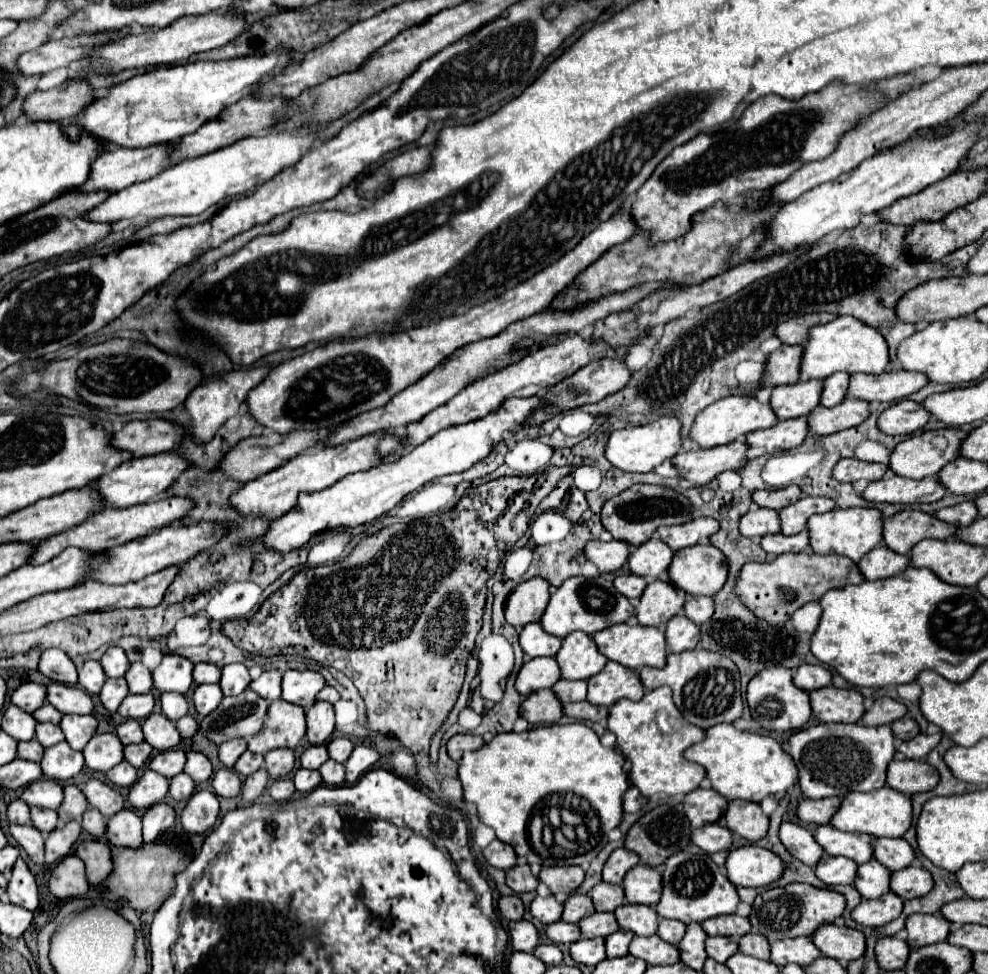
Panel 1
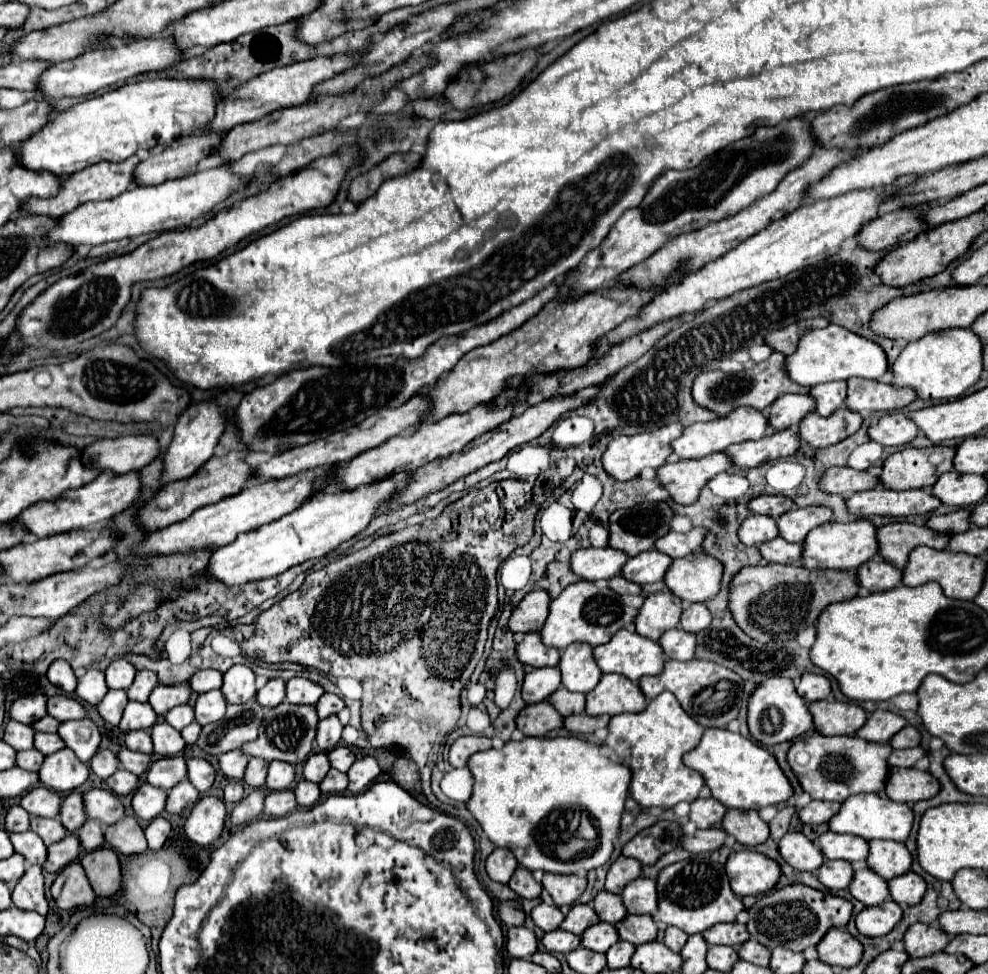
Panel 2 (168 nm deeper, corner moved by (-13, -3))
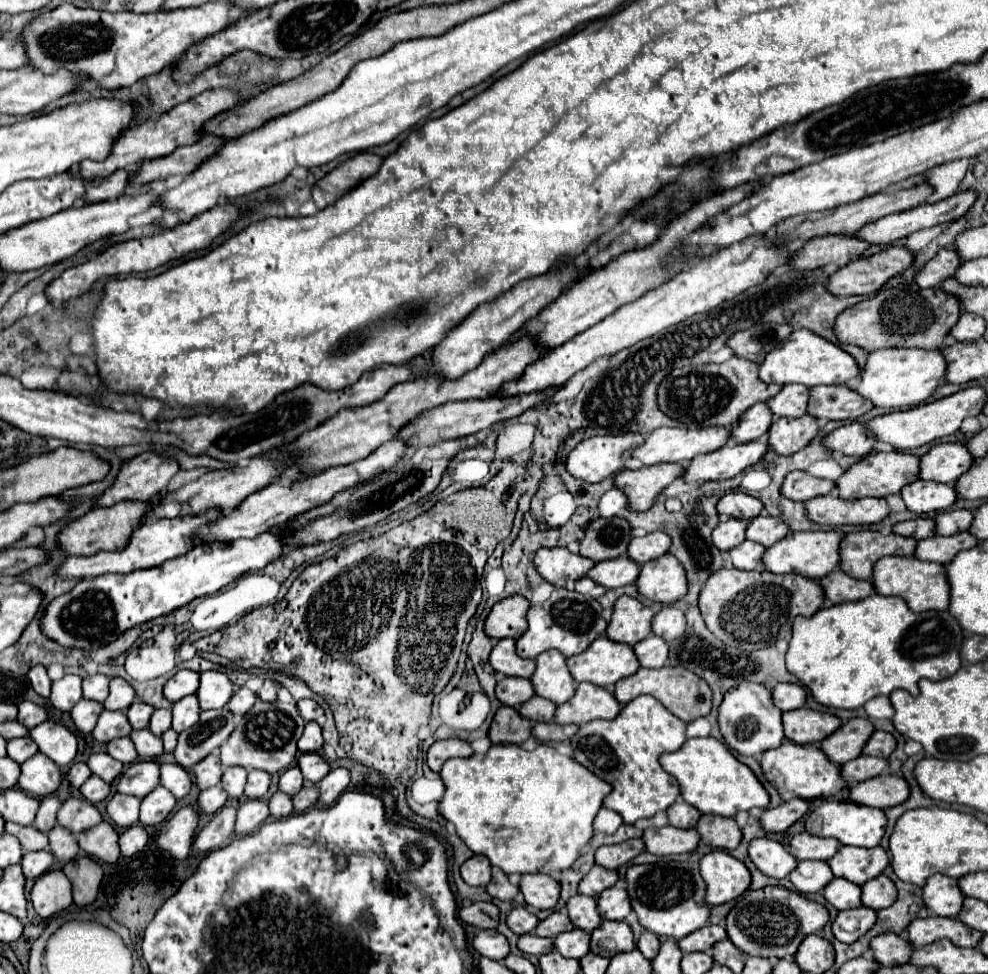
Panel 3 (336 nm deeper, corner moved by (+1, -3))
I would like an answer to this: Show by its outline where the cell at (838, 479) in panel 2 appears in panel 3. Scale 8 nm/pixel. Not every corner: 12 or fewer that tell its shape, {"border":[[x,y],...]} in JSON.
{"border":[[790,471],[780,493],[792,501],[830,495],[834,481]]}

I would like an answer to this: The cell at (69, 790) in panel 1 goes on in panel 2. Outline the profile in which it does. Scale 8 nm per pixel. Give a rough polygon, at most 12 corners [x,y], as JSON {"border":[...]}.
{"border":[[78,791],[64,797],[60,821],[78,831],[84,821],[84,801]]}

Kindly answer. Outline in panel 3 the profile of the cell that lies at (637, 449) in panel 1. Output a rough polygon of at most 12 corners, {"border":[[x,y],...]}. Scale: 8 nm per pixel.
{"border":[[640,433],[590,437],[566,471],[598,483],[624,469]]}

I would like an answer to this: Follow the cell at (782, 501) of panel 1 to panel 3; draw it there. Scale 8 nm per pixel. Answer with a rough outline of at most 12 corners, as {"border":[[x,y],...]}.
{"border":[[746,493],[724,495],[720,517],[754,519],[762,503]]}

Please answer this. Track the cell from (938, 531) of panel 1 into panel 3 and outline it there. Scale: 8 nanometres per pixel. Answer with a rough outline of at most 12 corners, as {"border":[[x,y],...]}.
{"border":[[878,531],[848,533],[840,563],[850,577],[870,579],[886,555],[912,557],[916,541]]}

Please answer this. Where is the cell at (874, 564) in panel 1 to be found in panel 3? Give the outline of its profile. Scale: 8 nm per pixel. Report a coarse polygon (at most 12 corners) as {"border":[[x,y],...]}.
{"border":[[834,569],[820,585],[830,603],[860,601],[874,593],[856,581]]}

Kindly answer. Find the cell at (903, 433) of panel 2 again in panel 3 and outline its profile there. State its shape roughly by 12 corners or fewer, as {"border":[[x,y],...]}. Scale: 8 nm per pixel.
{"border":[[858,421],[836,427],[824,439],[830,453],[864,457],[874,435]]}

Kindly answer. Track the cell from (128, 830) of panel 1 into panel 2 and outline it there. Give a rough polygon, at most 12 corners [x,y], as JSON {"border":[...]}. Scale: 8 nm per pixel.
{"border":[[136,817],[106,827],[106,845],[122,855],[148,849]]}

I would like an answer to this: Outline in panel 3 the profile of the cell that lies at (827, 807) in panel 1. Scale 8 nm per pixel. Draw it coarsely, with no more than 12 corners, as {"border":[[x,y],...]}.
{"border":[[790,799],[764,809],[760,825],[766,833],[782,833],[808,811],[804,799]]}

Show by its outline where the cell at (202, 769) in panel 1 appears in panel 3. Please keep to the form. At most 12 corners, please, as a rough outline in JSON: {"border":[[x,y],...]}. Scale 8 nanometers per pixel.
{"border":[[160,765],[160,785],[176,799],[192,781],[180,765]]}

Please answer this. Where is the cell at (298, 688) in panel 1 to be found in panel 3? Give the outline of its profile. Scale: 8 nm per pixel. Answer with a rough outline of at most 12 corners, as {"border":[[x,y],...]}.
{"border":[[266,679],[256,691],[262,701],[276,701],[280,689],[276,681]]}

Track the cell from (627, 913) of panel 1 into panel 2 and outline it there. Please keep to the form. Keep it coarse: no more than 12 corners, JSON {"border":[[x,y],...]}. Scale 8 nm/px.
{"border":[[628,915],[618,921],[620,939],[634,945],[654,941],[652,915]]}

